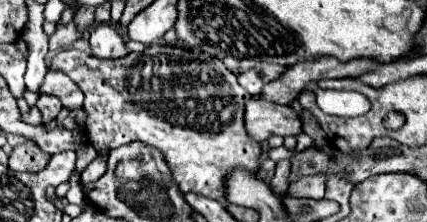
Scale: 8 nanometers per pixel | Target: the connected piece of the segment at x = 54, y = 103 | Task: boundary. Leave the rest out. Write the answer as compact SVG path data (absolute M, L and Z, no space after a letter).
M40 95L36 107L38 107L40 113L42 113L42 123L48 123L48 121L52 121L52 119L58 117L58 113L60 113L60 109L62 109L62 103L60 103L60 99L54 97L54 95Z

